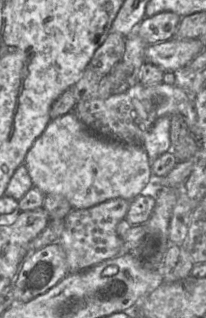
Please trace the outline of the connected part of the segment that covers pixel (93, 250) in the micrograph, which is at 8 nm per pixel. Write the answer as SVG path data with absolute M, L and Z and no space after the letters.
M114 198L84 209L72 209L64 218L64 229L58 240L66 254L68 274L77 273L98 265L119 255L121 238L117 235L118 223L128 212L131 201L124 198Z

